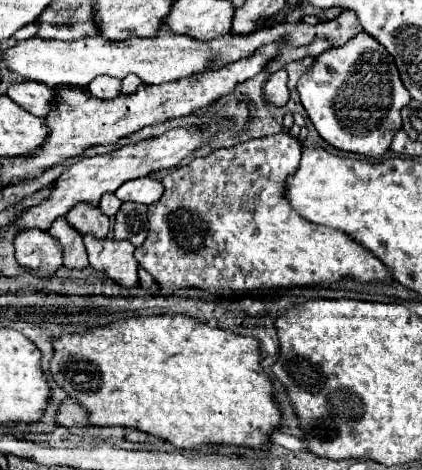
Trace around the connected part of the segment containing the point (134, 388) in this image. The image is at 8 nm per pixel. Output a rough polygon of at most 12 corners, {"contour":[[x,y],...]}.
{"contour":[[189,316],[53,340],[93,426],[267,450],[259,340]]}

